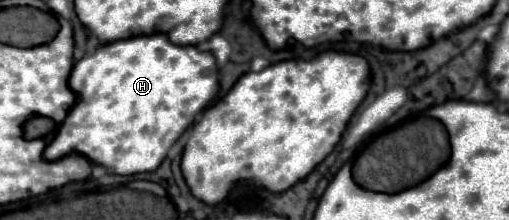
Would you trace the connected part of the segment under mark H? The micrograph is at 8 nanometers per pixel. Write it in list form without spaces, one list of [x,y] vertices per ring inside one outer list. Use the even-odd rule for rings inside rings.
[[[154,33],[100,45],[94,55],[74,65],[68,87],[76,93],[76,103],[52,143],[44,149],[44,159],[56,161],[74,151],[92,161],[92,165],[106,167],[110,173],[136,175],[158,169],[168,149],[192,125],[196,113],[217,100],[218,69],[212,53],[202,53],[192,45],[174,45],[164,33]]]

